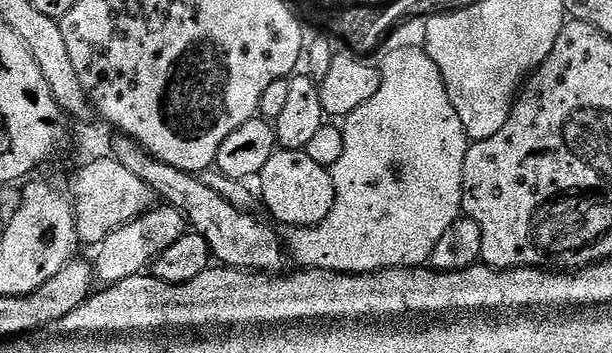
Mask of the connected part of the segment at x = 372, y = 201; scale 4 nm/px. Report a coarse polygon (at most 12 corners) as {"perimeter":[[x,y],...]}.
{"perimeter":[[423,48],[341,124],[336,201],[297,266],[430,262],[462,215],[468,140]]}

